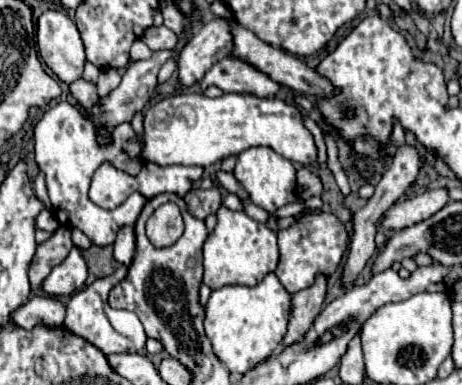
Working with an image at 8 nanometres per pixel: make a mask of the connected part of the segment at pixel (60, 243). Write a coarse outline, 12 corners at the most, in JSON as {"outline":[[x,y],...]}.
{"outline":[[59,226],[29,264],[33,294],[41,294],[43,278],[65,260],[71,228]]}

